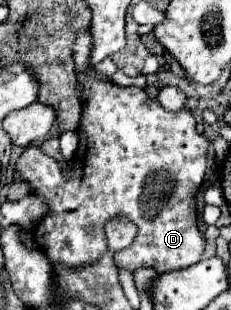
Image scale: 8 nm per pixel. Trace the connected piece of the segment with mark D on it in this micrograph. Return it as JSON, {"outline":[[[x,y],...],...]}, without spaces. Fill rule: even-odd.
{"outline":[[[88,27],[86,33],[78,33],[76,41],[74,41],[74,45],[72,45],[72,57],[74,57],[74,65],[76,65],[76,75],[80,77],[80,83],[82,83],[82,87],[84,87],[84,105],[82,105],[82,115],[80,115],[80,125],[78,125],[80,145],[78,145],[76,153],[74,153],[74,157],[70,159],[70,173],[64,175],[60,163],[58,163],[54,157],[42,153],[40,149],[26,149],[26,151],[20,155],[18,163],[16,163],[16,171],[22,173],[24,181],[28,181],[28,183],[32,185],[32,193],[34,193],[34,195],[40,195],[40,197],[46,197],[46,201],[48,201],[48,205],[50,205],[50,213],[34,227],[34,241],[36,241],[36,245],[38,245],[40,251],[44,249],[44,253],[48,255],[50,261],[60,261],[60,263],[66,265],[66,267],[82,267],[82,265],[86,265],[86,263],[96,261],[98,257],[102,257],[102,255],[106,253],[106,249],[108,249],[108,245],[106,245],[106,235],[104,235],[104,225],[106,225],[106,221],[110,221],[110,219],[114,219],[114,217],[118,217],[118,215],[126,215],[126,217],[130,217],[130,219],[138,225],[138,235],[136,235],[136,239],[134,239],[134,243],[132,243],[130,247],[126,247],[126,249],[122,249],[122,251],[118,251],[118,253],[114,255],[114,261],[116,261],[118,267],[126,267],[126,269],[130,269],[130,271],[134,271],[134,269],[138,269],[138,267],[158,267],[158,273],[166,273],[166,271],[176,271],[176,269],[184,269],[184,267],[188,267],[188,265],[194,265],[194,263],[198,263],[198,261],[202,259],[202,251],[204,251],[204,247],[206,247],[206,239],[202,237],[202,233],[198,231],[198,225],[196,225],[198,213],[196,213],[196,199],[194,199],[194,197],[196,197],[198,189],[200,189],[202,183],[204,183],[204,175],[206,175],[206,155],[208,155],[208,145],[210,145],[210,141],[208,141],[204,135],[200,135],[200,133],[196,131],[196,121],[194,121],[194,117],[192,117],[190,111],[178,111],[178,113],[166,111],[158,101],[150,99],[150,97],[144,93],[144,89],[140,89],[140,87],[120,87],[120,85],[102,81],[102,79],[98,79],[96,75],[92,75],[92,73],[88,71],[88,69],[90,69],[90,65],[88,65],[88,53],[90,53],[90,51],[92,51],[92,31],[90,31],[90,27]]]}

